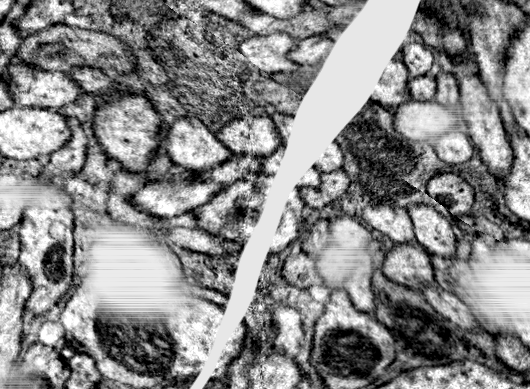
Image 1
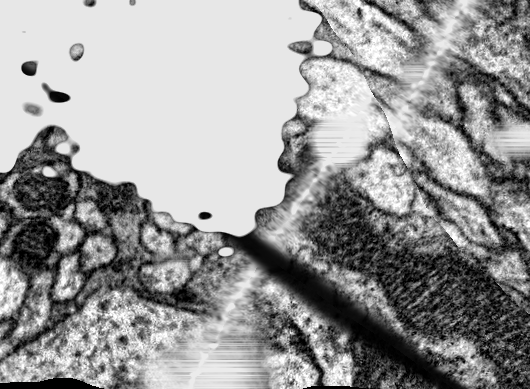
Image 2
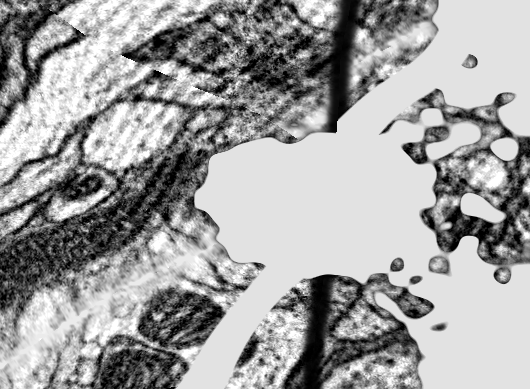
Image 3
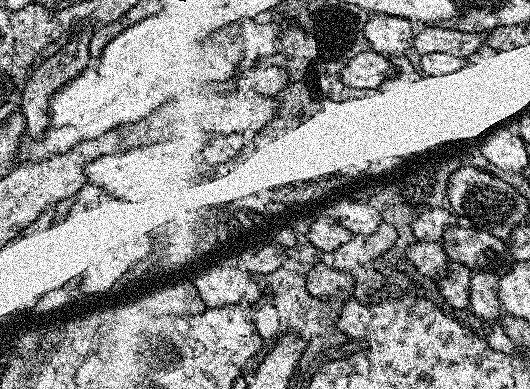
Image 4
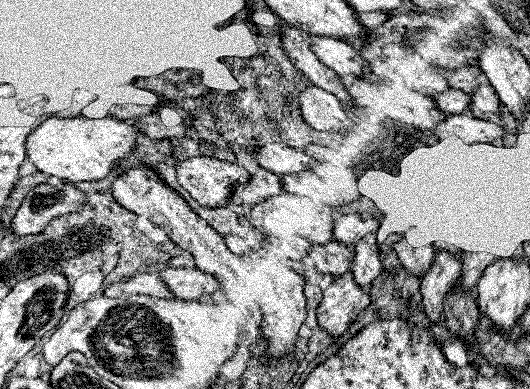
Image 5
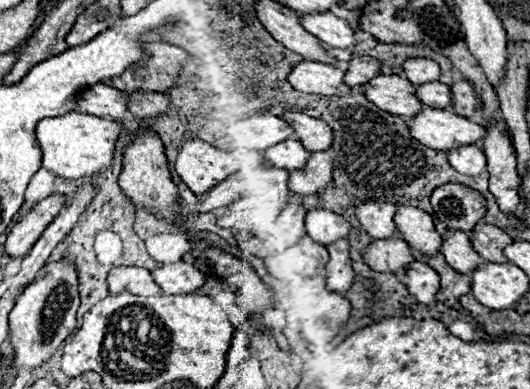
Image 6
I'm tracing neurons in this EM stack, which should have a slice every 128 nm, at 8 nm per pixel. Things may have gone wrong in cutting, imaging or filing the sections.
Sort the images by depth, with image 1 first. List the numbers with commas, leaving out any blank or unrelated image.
1, 6, 5, 3, 4, 2

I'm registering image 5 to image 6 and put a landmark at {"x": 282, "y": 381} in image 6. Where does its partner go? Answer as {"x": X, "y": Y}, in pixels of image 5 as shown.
{"x": 293, "y": 365}

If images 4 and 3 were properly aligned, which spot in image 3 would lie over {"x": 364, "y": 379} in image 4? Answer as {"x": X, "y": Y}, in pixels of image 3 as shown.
{"x": 388, "y": 378}

